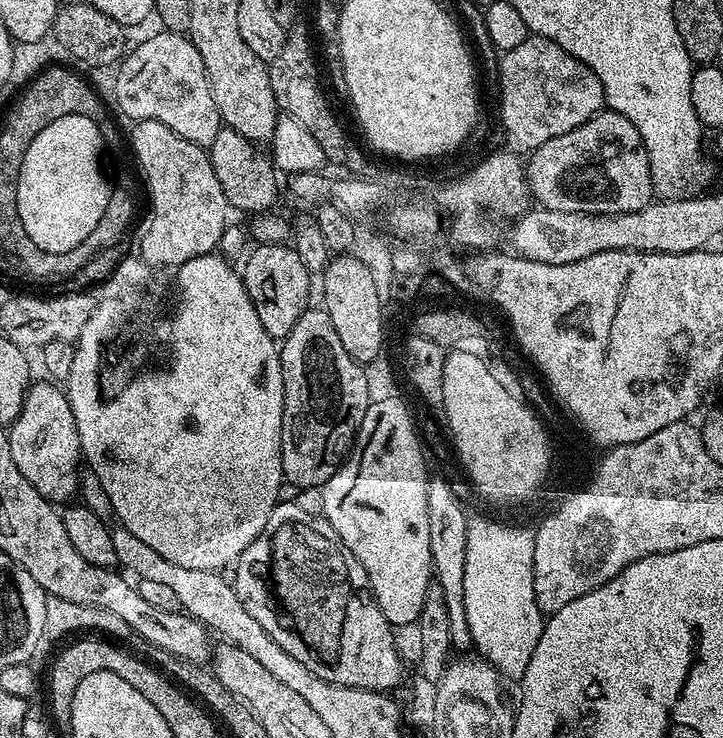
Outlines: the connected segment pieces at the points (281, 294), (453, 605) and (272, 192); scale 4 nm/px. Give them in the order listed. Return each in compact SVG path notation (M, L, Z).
M287 243L259 245L253 249L242 267L244 285L250 294L250 302L254 302L254 310L258 310L262 326L266 326L266 334L280 342L290 334L290 330L294 330L294 322L298 322L298 318L308 311L314 276L302 264L295 247Z
M433 477L428 484L427 510L430 511L430 536L431 536L431 558L433 571L436 575L437 585L441 586L440 595L446 602L447 614L450 619L451 642L455 649L466 652L473 647L472 635L469 632L469 622L466 618L465 608L465 560L468 557L468 542L466 540L466 528L468 526L468 514L464 512L455 492L451 486L442 478Z
M221 127L218 138L214 138L210 155L214 174L226 194L229 205L233 209L241 208L244 212L254 212L253 214L264 214L275 209L276 195L281 195L282 188L276 185L277 169L273 161L267 155L264 156L259 147L250 143L242 134L238 134L232 128Z

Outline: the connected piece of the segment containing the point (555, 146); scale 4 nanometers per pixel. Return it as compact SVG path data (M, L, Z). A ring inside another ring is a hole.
M611 110L599 112L598 115L591 116L582 126L558 138L550 138L550 142L538 146L529 156L532 157L527 157L526 160L528 190L531 199L546 210L585 212L595 216L617 216L637 212L653 203L652 175L644 143L634 122L630 122L617 112Z

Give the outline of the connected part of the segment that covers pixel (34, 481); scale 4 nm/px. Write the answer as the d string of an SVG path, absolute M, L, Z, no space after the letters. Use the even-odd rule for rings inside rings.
M51 382L29 384L22 410L18 418L12 421L7 433L10 455L14 458L14 466L18 466L18 471L22 473L22 478L26 478L26 482L30 482L30 486L34 486L34 490L38 490L38 494L51 504L67 505L80 491L82 471L80 439L67 391Z

